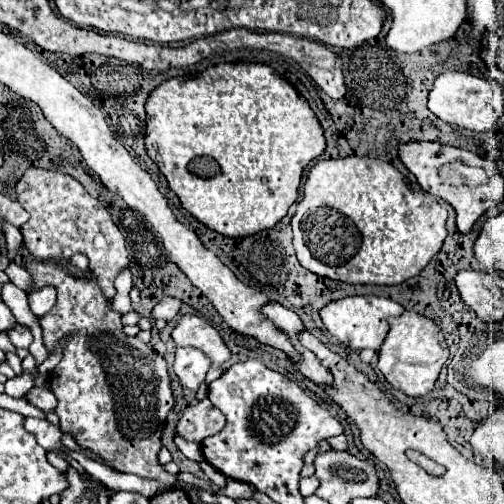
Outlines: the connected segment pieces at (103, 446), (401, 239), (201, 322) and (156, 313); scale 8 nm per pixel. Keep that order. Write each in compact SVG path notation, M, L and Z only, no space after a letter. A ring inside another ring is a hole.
M30 261L26 263L26 271L32 277L34 291L40 291L44 287L56 287L56 305L42 315L40 325L44 331L44 345L48 353L54 351L56 343L60 341L60 335L72 337L62 347L62 359L54 367L54 371L48 377L50 389L58 399L56 415L60 419L60 429L76 439L80 449L86 449L106 461L108 467L120 473L134 473L140 477L162 481L164 485L172 487L176 481L176 475L170 475L164 471L164 467L158 463L158 451L162 447L162 429L168 411L174 405L172 387L170 387L170 375L166 361L146 343L142 343L136 337L128 337L122 331L120 313L112 309L110 299L102 293L100 285L94 281L94 277L72 277L68 271L64 271L56 261Z
M338 157L318 161L304 183L304 197L292 217L294 249L308 271L346 283L400 285L416 277L446 239L446 207L412 189L388 161Z
M184 315L174 327L172 339L178 347L202 349L212 359L212 365L222 365L232 357L218 331L198 315Z
M164 297L164 299L154 307L152 317L154 317L156 321L158 321L158 319L162 319L162 321L172 321L172 319L178 315L180 305L182 305L182 301L180 301L180 299Z

